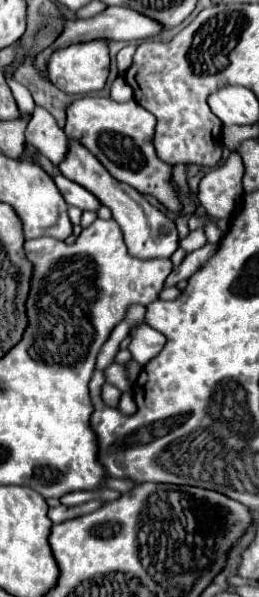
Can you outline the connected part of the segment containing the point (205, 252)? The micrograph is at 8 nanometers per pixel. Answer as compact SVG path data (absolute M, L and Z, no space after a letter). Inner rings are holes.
M207 243L200 249L197 249L191 253L187 253L185 255L185 259L181 261L181 265L179 267L175 267L173 271L171 271L171 275L167 277L167 281L165 281L165 285L167 287L173 287L173 285L177 285L179 281L185 281L185 279L189 279L195 271L204 265L213 253L216 253L218 246Z

